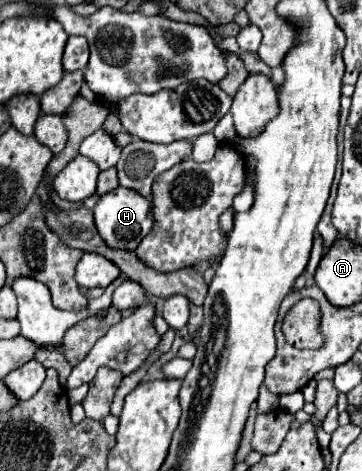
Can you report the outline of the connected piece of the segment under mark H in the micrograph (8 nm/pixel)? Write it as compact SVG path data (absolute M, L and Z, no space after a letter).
M116 187L114 191L110 191L98 199L98 203L94 207L94 223L96 223L100 237L104 239L104 243L108 247L132 251L130 245L138 245L152 229L154 217L152 217L150 209L152 209L150 201L144 199L140 193L136 193L134 189Z

